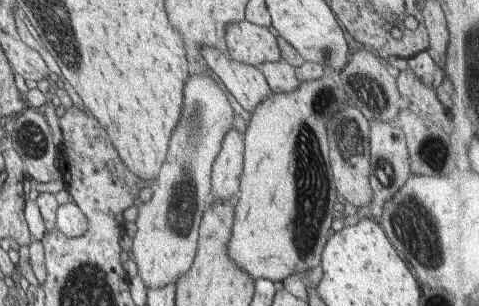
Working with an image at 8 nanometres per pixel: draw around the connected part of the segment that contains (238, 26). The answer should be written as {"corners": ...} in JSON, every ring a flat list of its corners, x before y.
{"corners":[[247,20,233,22,225,30,228,53,233,60,258,67,264,62,279,62,281,52,277,38,269,28]]}

